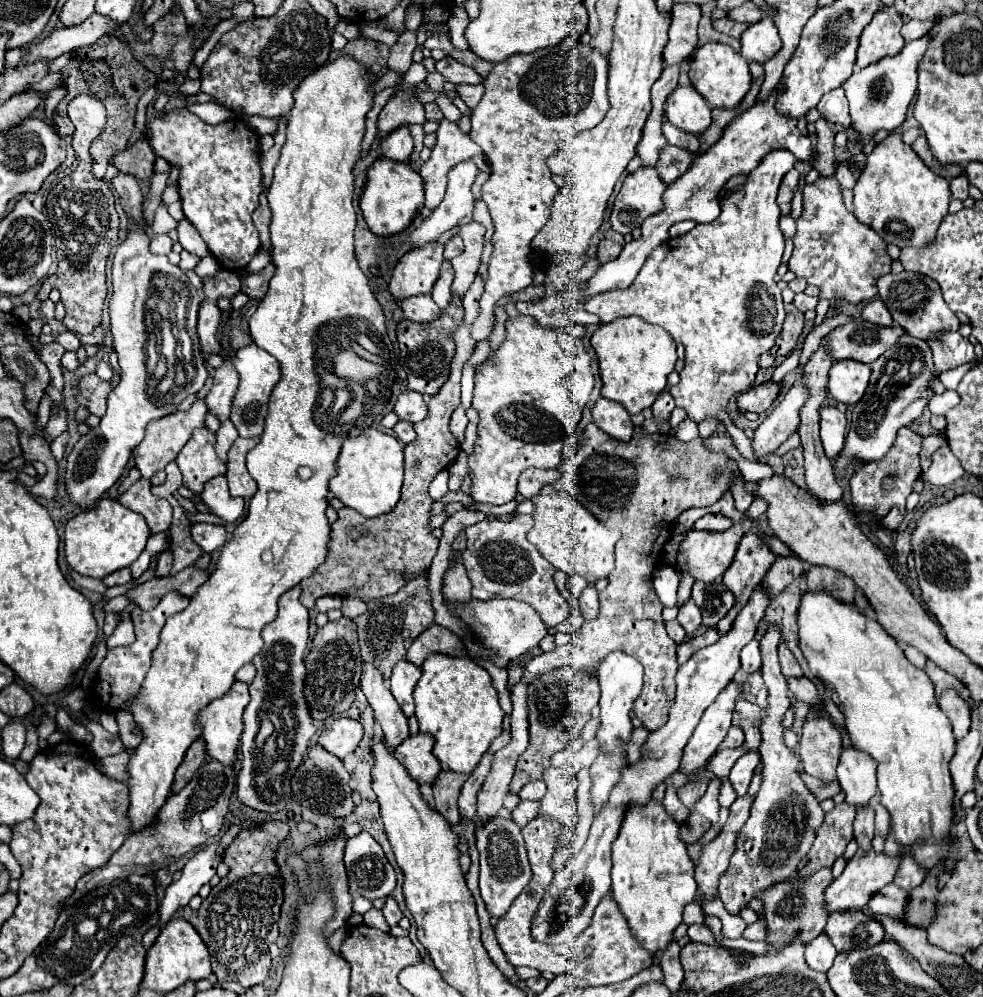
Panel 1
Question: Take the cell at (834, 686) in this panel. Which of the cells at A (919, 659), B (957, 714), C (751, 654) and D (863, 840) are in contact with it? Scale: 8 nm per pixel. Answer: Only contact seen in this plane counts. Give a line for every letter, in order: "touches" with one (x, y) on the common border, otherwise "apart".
A: touches (909, 660)
B: touches (946, 716)
C: apart
D: touches (864, 806)

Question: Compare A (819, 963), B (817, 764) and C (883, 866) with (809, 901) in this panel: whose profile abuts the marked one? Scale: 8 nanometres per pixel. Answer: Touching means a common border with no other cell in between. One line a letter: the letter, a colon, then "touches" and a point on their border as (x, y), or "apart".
A: touches (813, 938)
B: apart
C: touches (823, 898)

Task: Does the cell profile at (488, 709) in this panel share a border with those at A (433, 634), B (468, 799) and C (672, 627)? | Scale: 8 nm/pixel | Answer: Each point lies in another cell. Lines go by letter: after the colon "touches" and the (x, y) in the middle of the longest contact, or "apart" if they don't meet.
A: touches (443, 653)
B: touches (478, 763)
C: apart

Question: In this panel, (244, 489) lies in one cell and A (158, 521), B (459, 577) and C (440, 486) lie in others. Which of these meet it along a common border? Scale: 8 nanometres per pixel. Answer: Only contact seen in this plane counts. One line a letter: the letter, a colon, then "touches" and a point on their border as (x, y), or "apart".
A: apart
B: apart
C: apart

